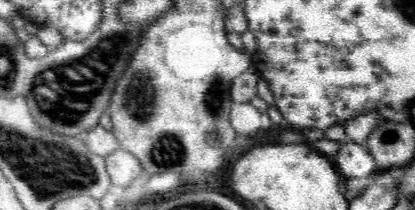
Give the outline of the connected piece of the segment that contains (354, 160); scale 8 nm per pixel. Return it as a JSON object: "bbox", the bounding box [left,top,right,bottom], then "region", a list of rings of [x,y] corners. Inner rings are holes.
{"bbox":[333,141,374,177],"region":[[[352,141],[340,146],[333,163],[338,173],[346,177],[366,177],[374,169],[374,158],[368,149]]]}

